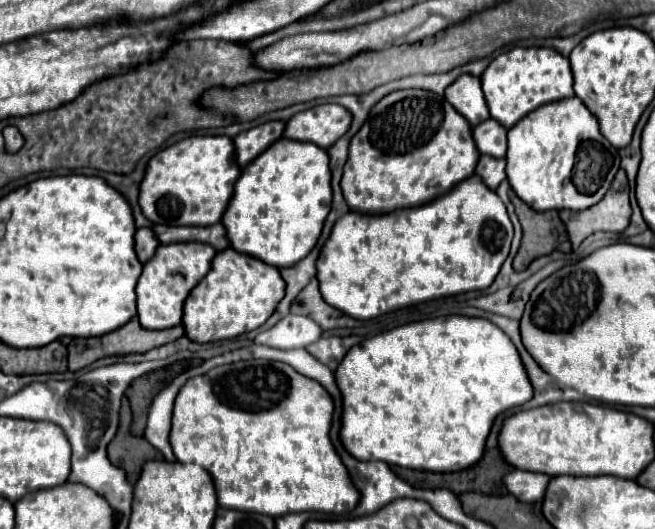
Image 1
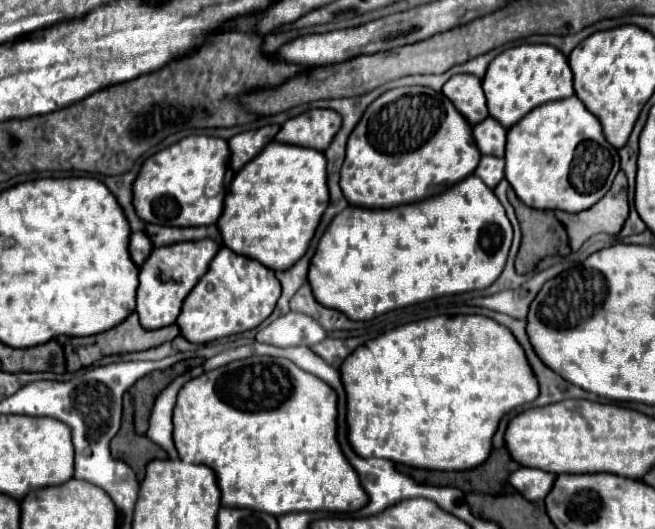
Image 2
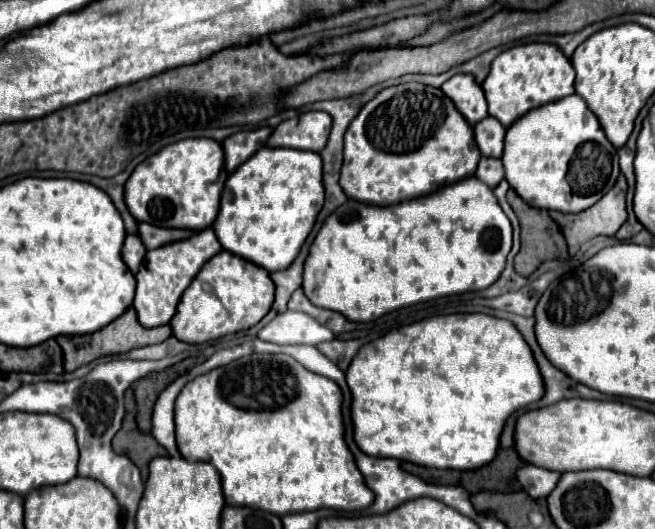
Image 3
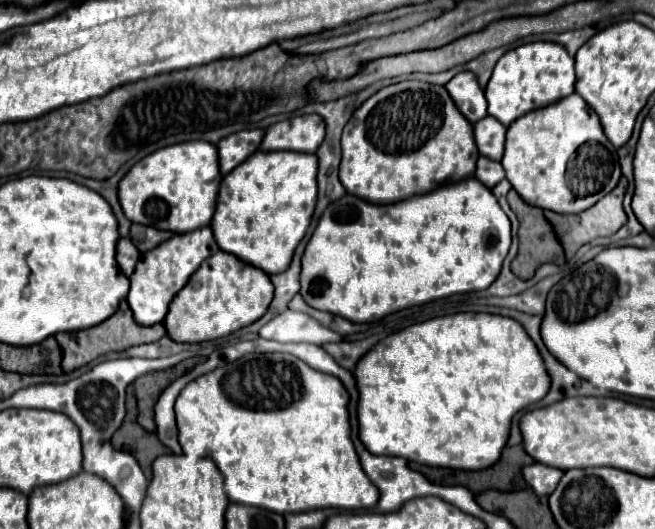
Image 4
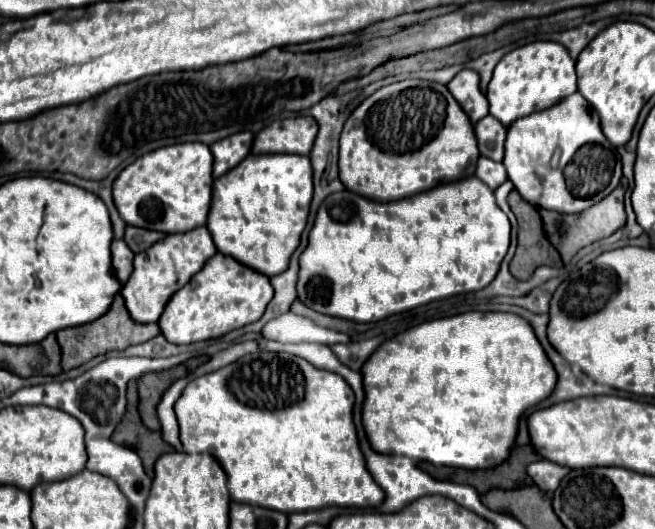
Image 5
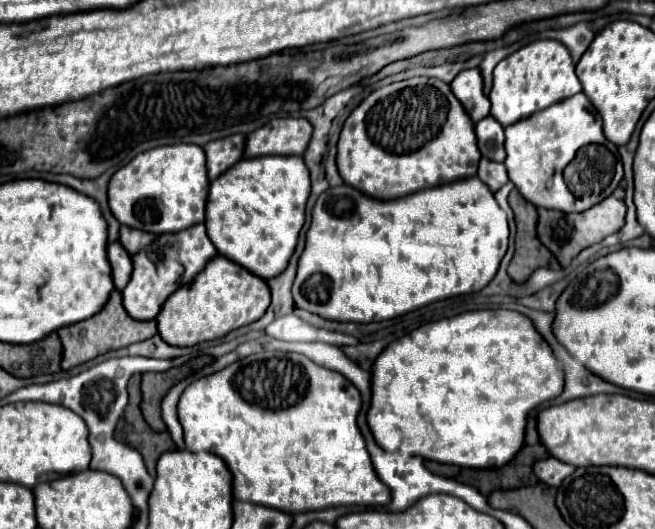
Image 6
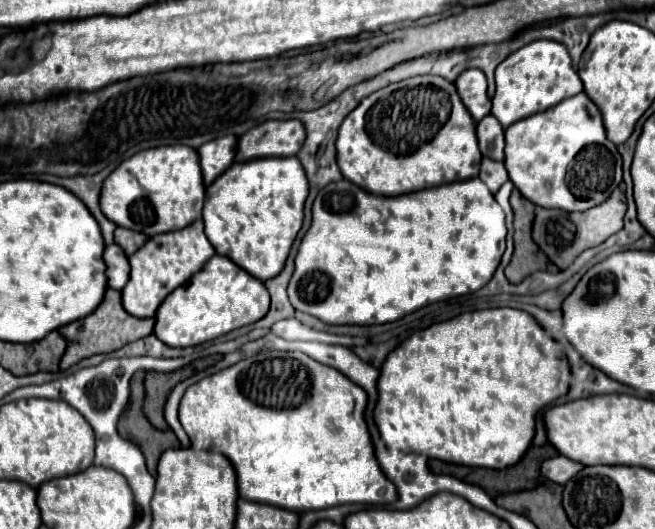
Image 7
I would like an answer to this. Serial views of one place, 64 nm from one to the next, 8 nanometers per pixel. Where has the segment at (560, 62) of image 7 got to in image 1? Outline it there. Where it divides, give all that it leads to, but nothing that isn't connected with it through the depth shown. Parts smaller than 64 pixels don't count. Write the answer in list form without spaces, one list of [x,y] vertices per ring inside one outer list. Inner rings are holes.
[[[512,48],[504,54],[498,54],[486,68],[482,80],[482,90],[490,116],[498,120],[504,128],[512,128],[520,118],[524,118],[534,108],[564,100],[574,96],[572,90],[572,70],[568,58],[564,58],[554,48]]]

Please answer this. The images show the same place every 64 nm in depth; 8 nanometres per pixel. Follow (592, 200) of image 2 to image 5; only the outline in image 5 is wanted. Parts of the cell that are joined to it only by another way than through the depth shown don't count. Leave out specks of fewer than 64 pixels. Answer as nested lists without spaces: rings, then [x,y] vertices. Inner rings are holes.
[[[580,92],[560,100],[558,104],[554,104],[546,110],[520,118],[512,126],[508,126],[506,156],[504,156],[508,180],[520,192],[520,196],[536,208],[556,210],[562,214],[584,212],[586,208],[590,208],[596,202],[600,202],[602,198],[606,198],[618,186],[618,182],[622,178],[622,166],[618,170],[618,162],[620,162],[620,156],[618,156],[616,148],[602,134],[600,118],[598,118],[596,110],[588,104],[588,100]]]

